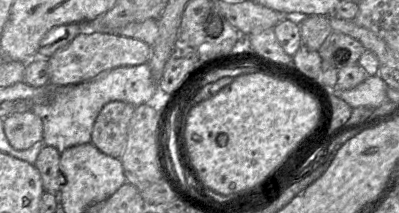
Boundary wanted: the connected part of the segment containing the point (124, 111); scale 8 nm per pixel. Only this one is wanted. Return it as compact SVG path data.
M111 101L104 105L95 120L91 143L104 154L120 159L126 148L135 107L123 101Z

